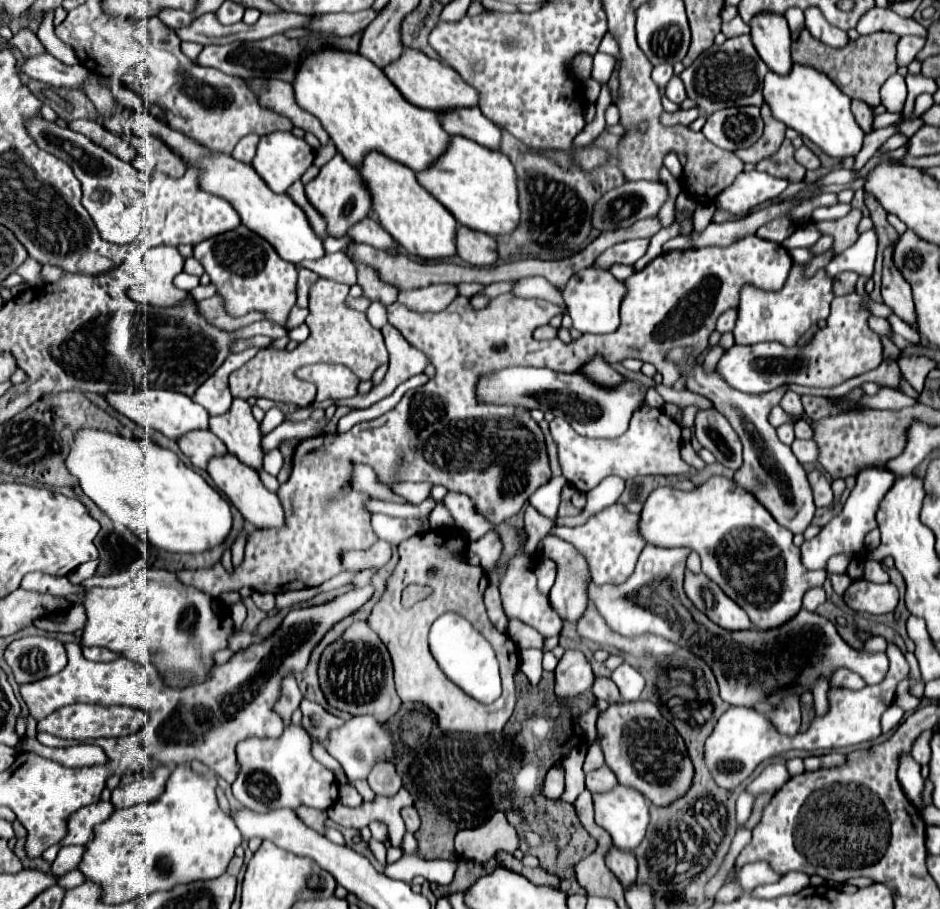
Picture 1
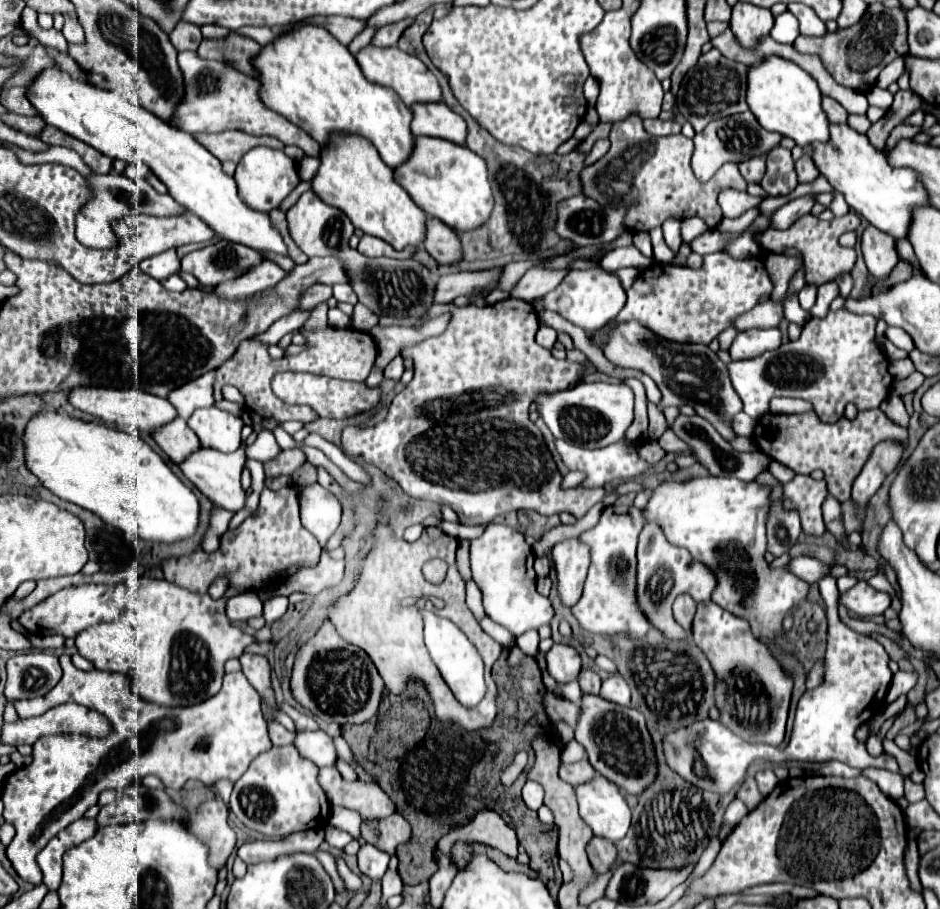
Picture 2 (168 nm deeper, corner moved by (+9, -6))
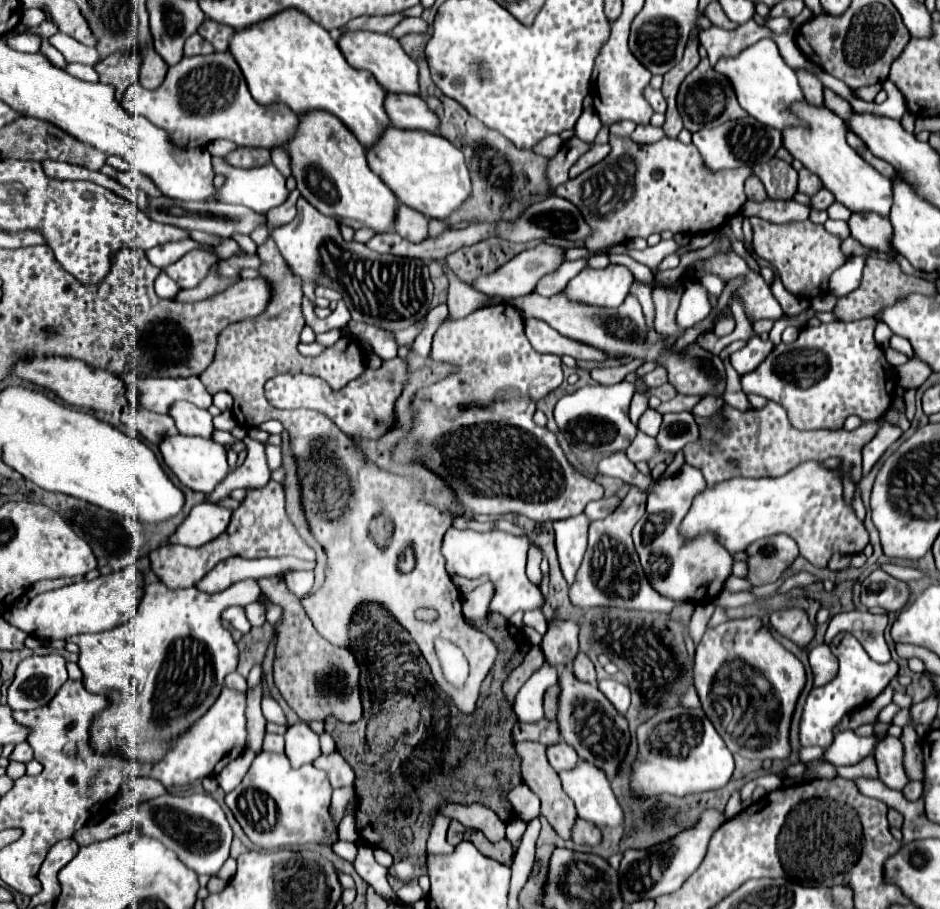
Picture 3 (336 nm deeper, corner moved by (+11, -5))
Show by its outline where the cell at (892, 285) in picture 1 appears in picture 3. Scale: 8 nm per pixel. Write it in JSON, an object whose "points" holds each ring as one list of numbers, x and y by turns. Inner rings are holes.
{"points":[[852,214,848,220,850,234,864,248,870,248,876,254,892,254,892,226,882,216,862,216]]}

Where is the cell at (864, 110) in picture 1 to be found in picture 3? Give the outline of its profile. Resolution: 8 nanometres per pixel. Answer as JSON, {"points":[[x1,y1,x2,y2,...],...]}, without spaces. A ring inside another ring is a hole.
{"points":[[796,72,798,80,802,84,802,90,806,92,806,102,812,106,824,106,824,86,816,76,806,76,806,72]]}

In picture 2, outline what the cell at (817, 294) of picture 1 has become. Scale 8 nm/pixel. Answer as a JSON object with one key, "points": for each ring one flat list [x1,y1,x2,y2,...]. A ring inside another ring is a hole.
{"points":[[748,329,742,331,732,347,730,347,730,355,734,361,742,361,742,359,752,359,762,355,764,351,772,351,780,347,780,331,774,329]]}

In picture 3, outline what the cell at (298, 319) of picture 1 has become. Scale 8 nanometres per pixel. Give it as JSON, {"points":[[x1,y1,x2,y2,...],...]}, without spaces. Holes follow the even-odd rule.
{"points":[[130,372,124,376,124,382,128,388,130,400,158,414,168,414,170,406,178,400,192,402,198,408,212,406,212,396,208,394,208,390,204,388,198,376,142,380,136,376,136,372]]}

